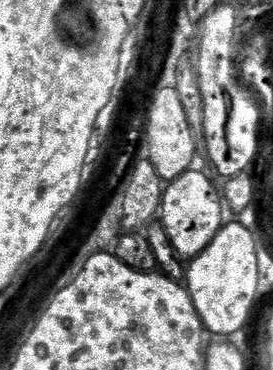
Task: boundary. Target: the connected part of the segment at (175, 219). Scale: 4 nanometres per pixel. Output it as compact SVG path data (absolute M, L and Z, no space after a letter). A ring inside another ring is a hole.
M200 169L181 173L181 177L163 188L163 200L159 210L159 219L168 234L173 249L184 261L192 261L203 250L208 249L210 242L225 224L225 206L215 183Z

